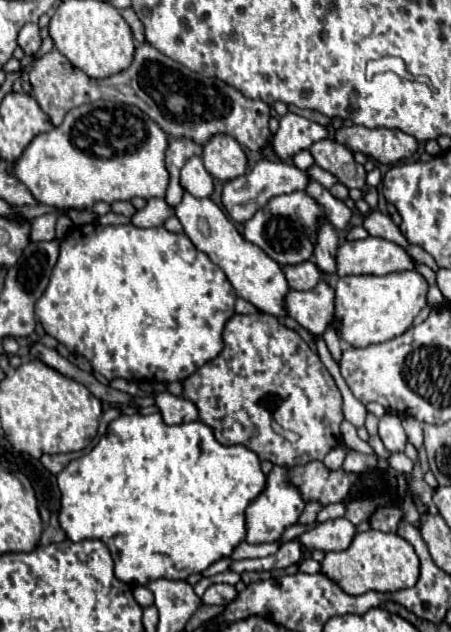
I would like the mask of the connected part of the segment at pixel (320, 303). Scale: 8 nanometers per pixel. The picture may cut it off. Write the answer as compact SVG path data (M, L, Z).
M319 282L313 290L289 290L283 298L285 312L313 334L323 334L333 324L335 292L329 284Z

